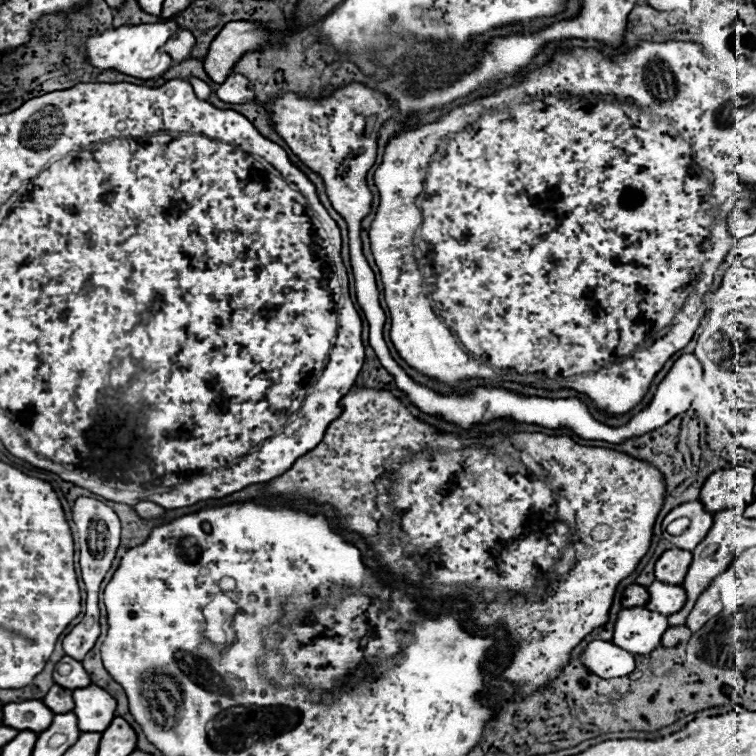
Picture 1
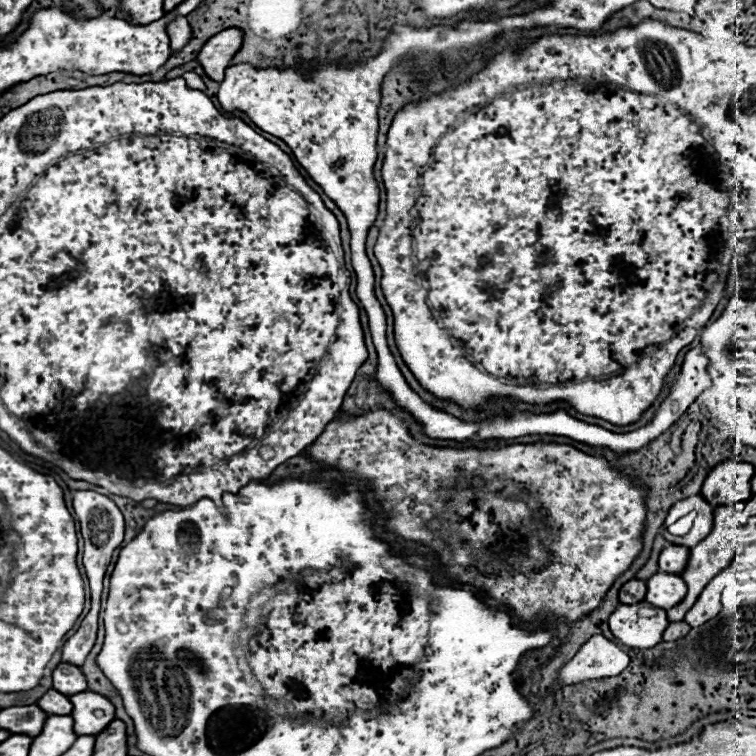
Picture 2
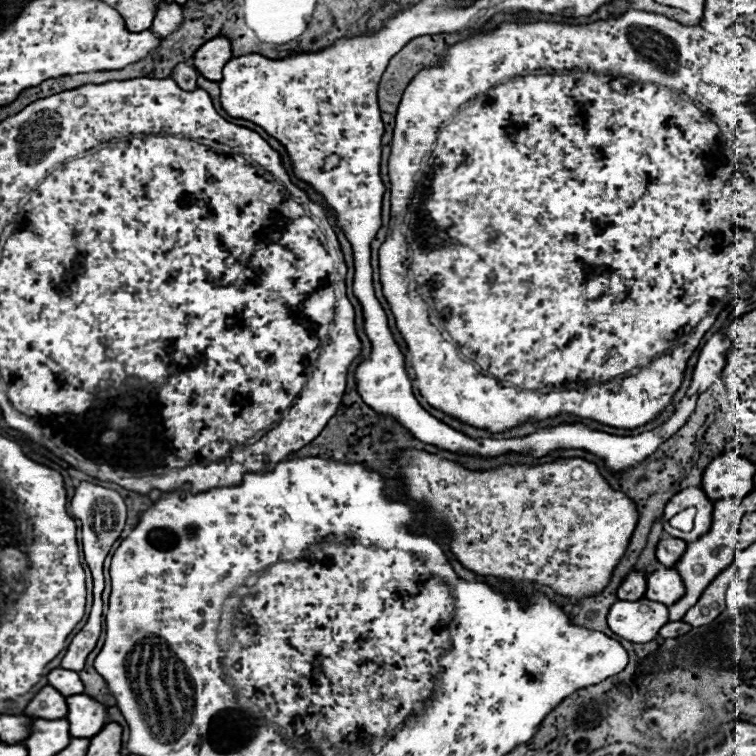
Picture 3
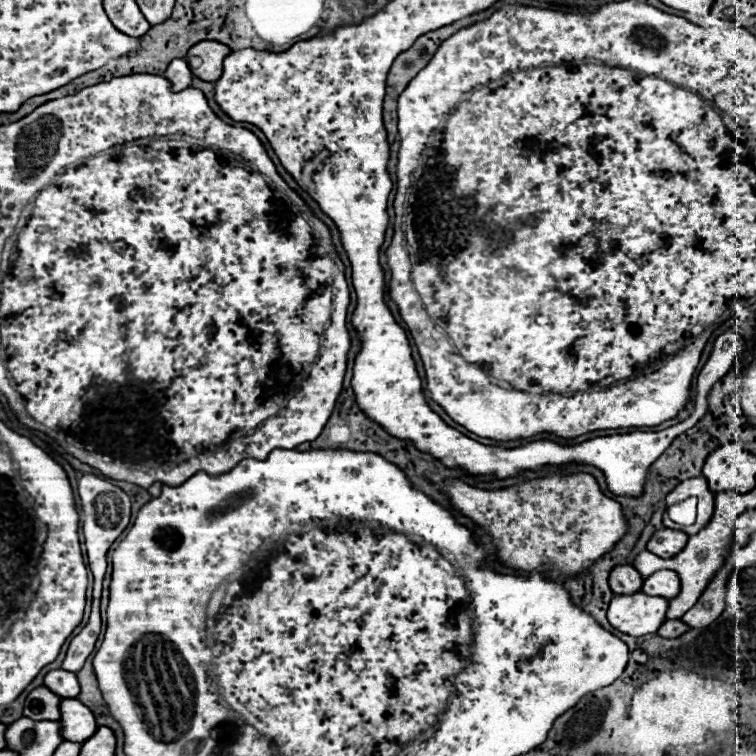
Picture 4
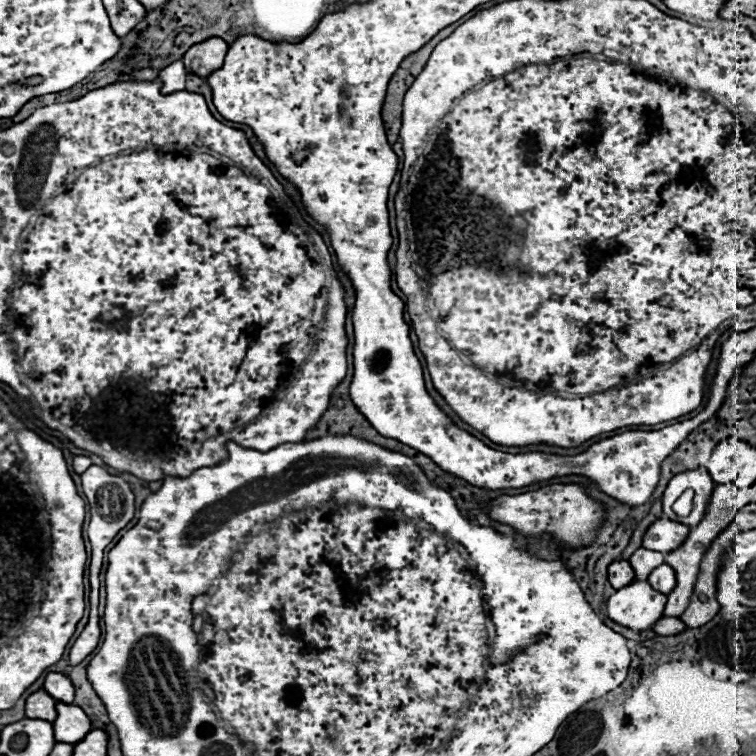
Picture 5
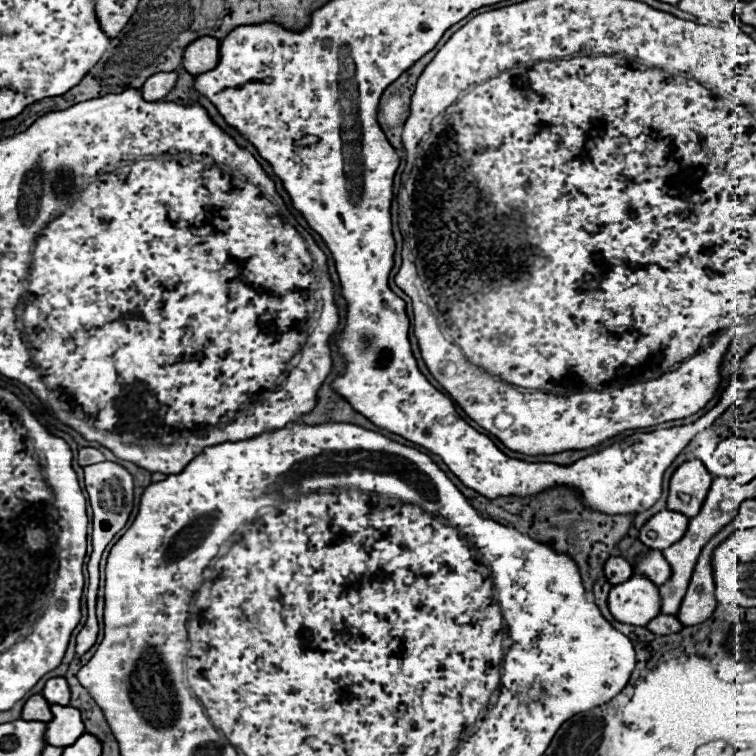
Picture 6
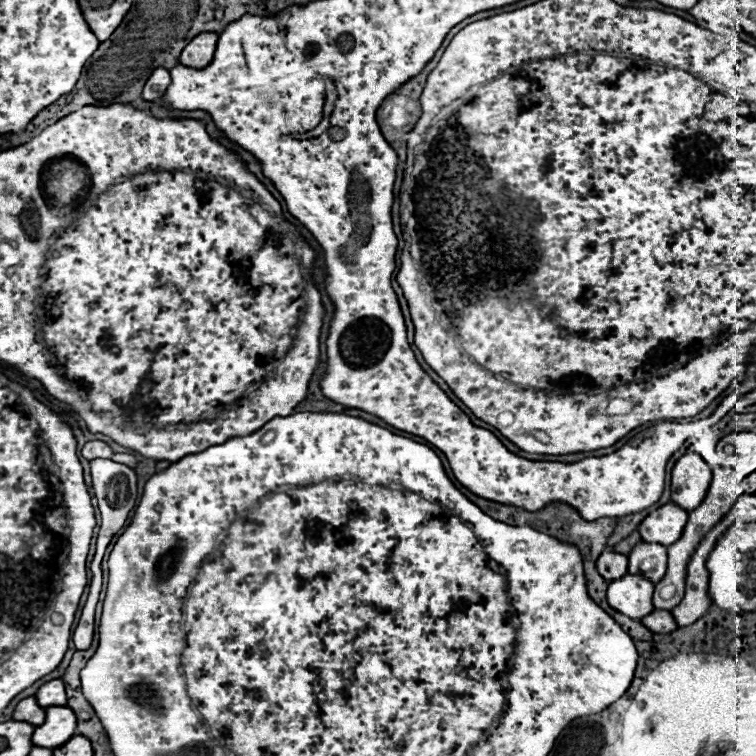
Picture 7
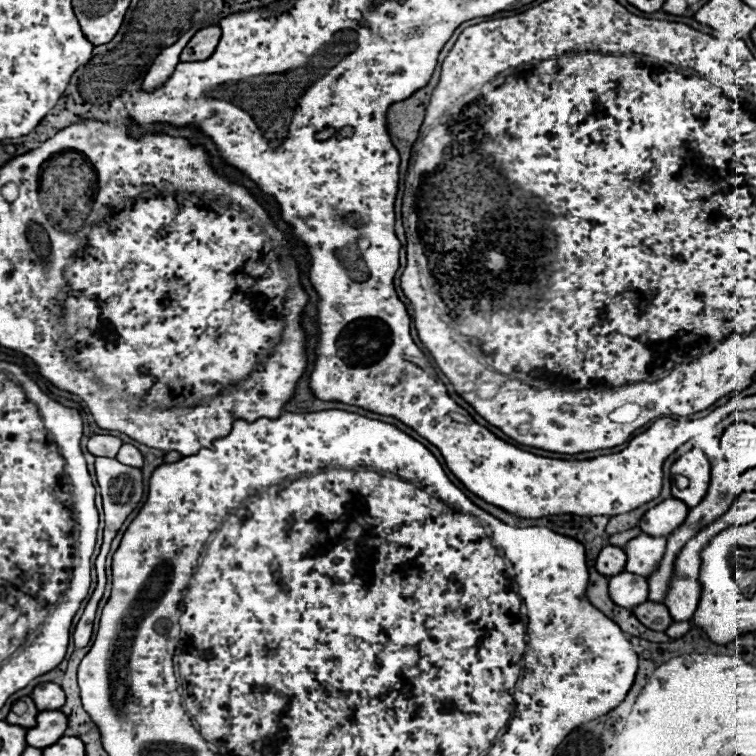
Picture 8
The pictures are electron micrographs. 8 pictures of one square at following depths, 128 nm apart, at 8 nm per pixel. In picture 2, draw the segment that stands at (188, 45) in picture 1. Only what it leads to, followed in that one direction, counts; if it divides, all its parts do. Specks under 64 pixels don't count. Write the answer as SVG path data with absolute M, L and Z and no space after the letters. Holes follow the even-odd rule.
M176 18L174 22L170 22L170 26L166 30L168 30L170 46L174 52L182 50L182 46L186 46L186 42L190 40L190 26L188 26L186 18Z

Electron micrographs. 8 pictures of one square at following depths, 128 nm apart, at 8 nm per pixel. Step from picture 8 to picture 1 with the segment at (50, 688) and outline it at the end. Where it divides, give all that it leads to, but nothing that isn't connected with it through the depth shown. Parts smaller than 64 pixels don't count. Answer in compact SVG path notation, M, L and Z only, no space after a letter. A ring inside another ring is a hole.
M64 656L58 666L56 666L56 672L54 672L54 682L60 684L60 686L66 686L70 690L76 690L76 688L86 688L90 684L90 676L86 674L86 670L82 668L82 664L70 656ZM62 666L68 666L68 672L62 674Z

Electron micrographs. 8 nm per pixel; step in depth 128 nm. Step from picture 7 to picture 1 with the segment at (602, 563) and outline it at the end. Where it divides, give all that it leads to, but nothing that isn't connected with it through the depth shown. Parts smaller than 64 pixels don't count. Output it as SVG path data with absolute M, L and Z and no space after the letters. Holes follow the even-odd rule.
M630 584L624 590L624 598L622 598L622 606L624 608L636 608L636 606L646 606L648 602L648 590L644 586L638 584Z

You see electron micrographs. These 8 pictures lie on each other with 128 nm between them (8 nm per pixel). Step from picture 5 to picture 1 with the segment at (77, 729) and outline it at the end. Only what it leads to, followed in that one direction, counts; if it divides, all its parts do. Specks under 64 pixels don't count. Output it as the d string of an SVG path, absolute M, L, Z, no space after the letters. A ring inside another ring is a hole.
M86 686L74 690L74 714L78 716L80 730L106 730L114 720L116 700L100 686Z

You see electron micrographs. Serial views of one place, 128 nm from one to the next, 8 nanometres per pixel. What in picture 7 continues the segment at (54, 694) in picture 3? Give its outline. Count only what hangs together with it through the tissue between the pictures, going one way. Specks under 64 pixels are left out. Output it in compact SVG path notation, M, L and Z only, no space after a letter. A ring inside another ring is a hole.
M34 696L20 700L18 706L16 706L16 712L14 712L14 720L30 722L34 726L40 726L44 722L44 716L46 716L46 710L38 706L38 702L36 702Z

